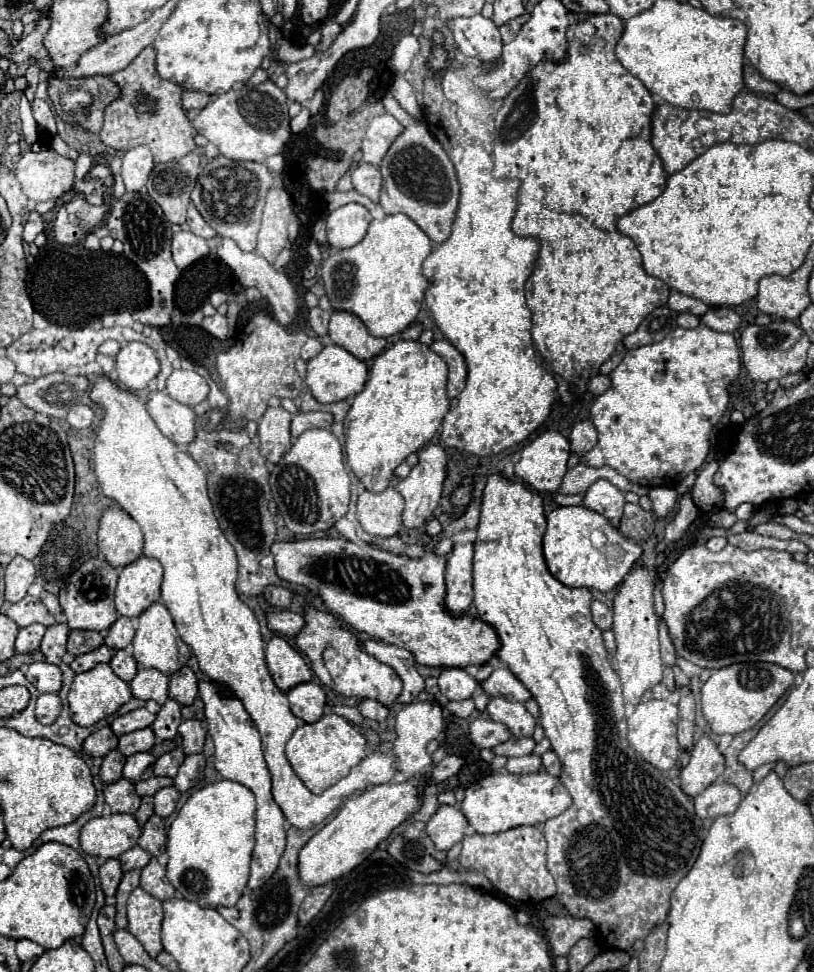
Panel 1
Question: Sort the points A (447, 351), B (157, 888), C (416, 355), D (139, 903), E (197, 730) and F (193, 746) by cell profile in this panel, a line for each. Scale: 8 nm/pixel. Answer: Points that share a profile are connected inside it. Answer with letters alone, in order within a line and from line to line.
A
B
C
D
E F

